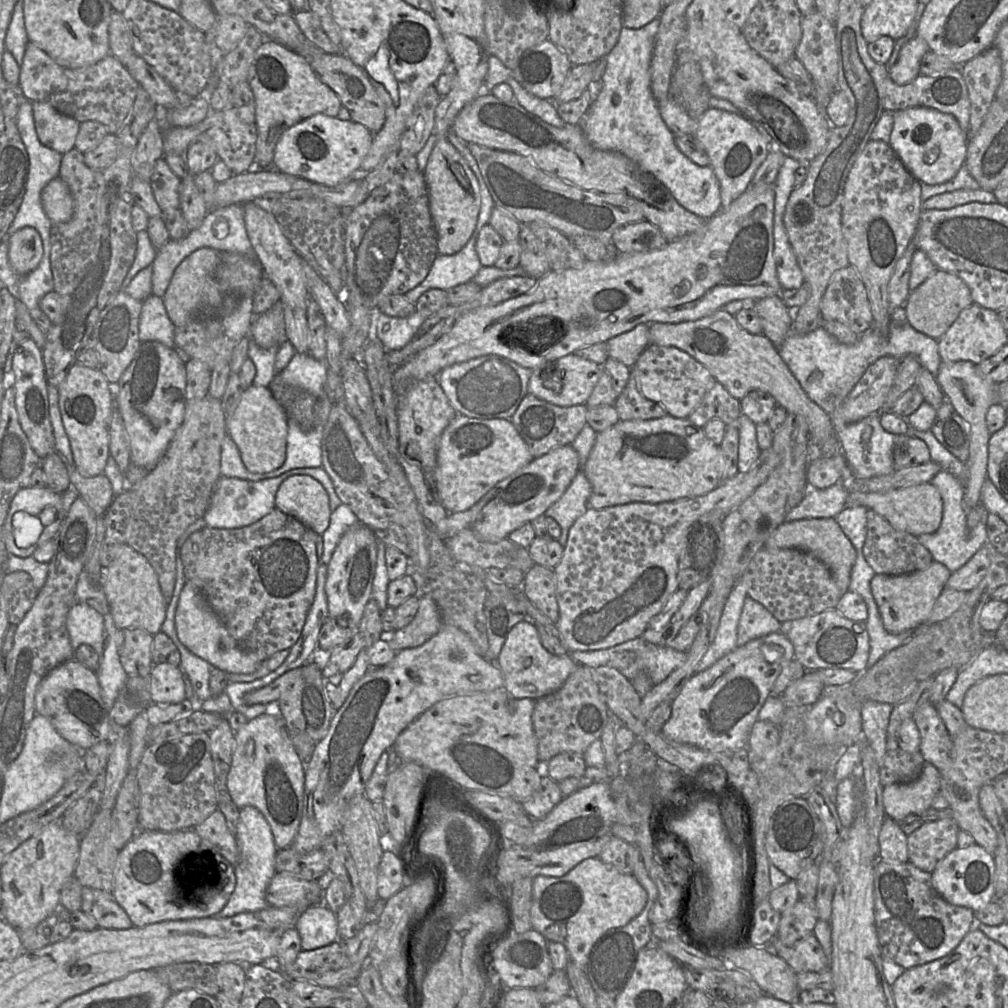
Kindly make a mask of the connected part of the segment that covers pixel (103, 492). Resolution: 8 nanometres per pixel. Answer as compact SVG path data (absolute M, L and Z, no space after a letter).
M74 465L67 466L72 488L76 489L97 517L102 516L112 503L115 494L109 479L104 475L82 476Z

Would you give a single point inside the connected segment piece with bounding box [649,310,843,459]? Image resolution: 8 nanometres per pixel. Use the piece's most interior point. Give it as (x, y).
(742, 362)

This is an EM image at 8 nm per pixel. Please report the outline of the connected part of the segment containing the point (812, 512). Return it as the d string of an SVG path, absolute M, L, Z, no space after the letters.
M838 483L825 488L816 489L808 486L808 492L802 501L790 510L784 522L811 518L834 518L846 507L849 491L847 483Z

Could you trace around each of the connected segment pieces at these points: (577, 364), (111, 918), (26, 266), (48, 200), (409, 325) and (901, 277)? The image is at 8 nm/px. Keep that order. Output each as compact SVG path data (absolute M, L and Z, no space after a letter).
M576 354L559 358L550 365L532 370L528 384L528 393L559 407L571 407L586 404L601 375L602 366L585 360Z
M83 887L81 911L91 917L98 928L126 930L134 927L111 892Z
M23 227L14 232L9 239L9 263L21 276L38 267L43 253L42 239L35 228Z
M60 177L52 179L41 192L42 207L52 224L65 223L73 215L73 198Z
M417 311L405 318L391 317L381 312L375 327L386 330L392 328L392 333L394 331L397 334L396 337L391 337L394 339L390 339L393 341L391 341L388 351L393 351L405 347L414 338L425 320L426 318L421 316Z
M911 240L894 267L888 284L888 301L891 310L904 306L911 293L909 289L910 268L912 256L916 250L917 248Z

